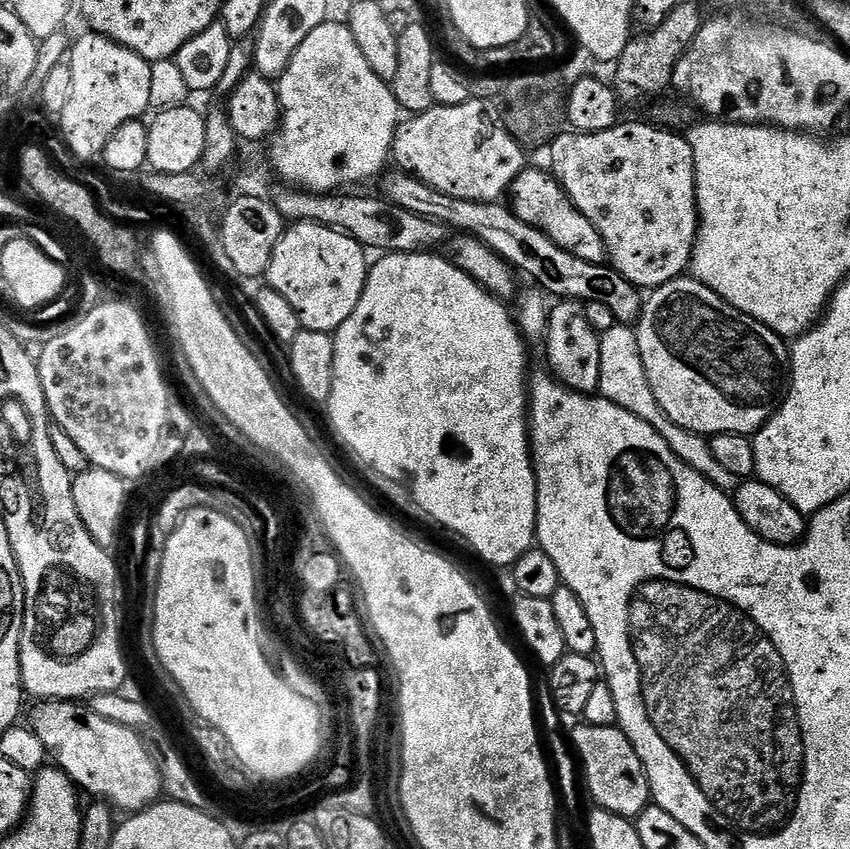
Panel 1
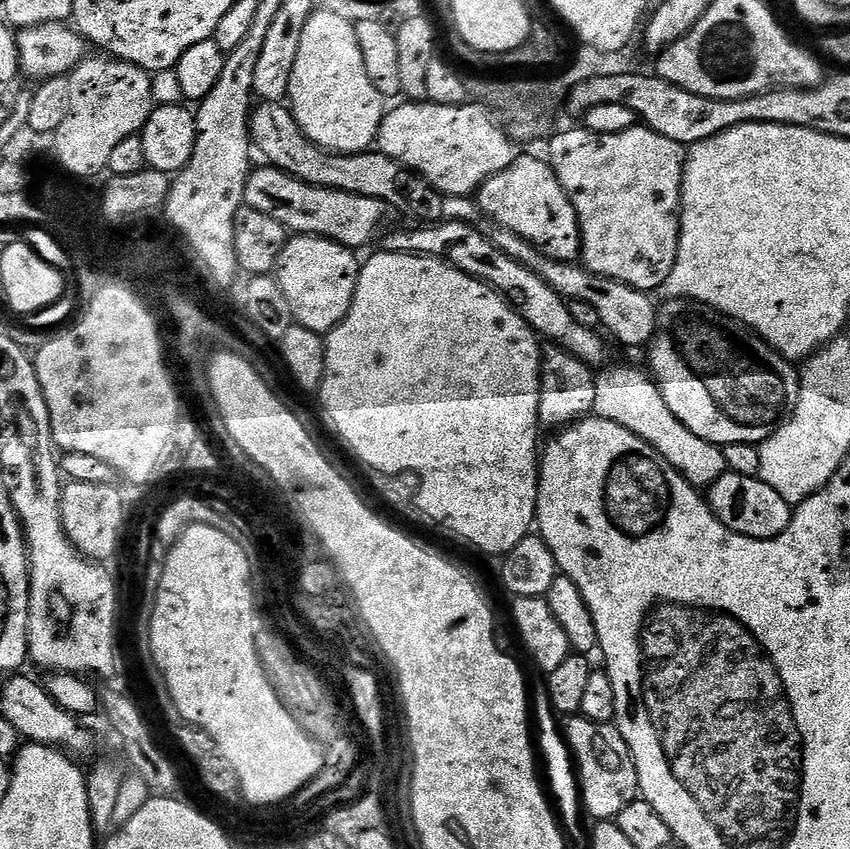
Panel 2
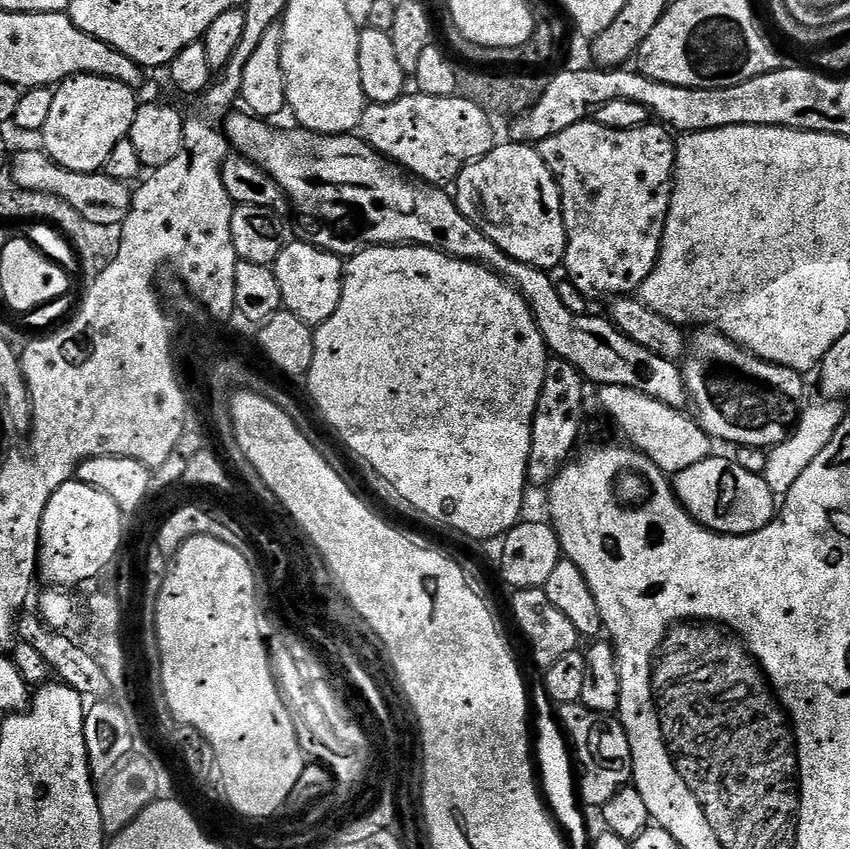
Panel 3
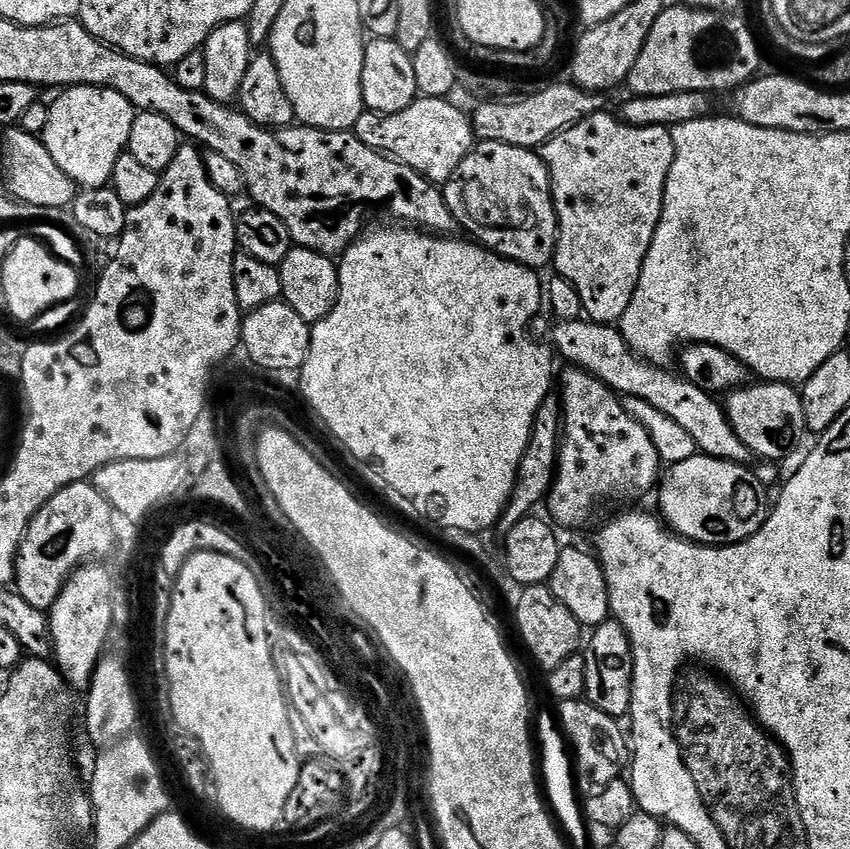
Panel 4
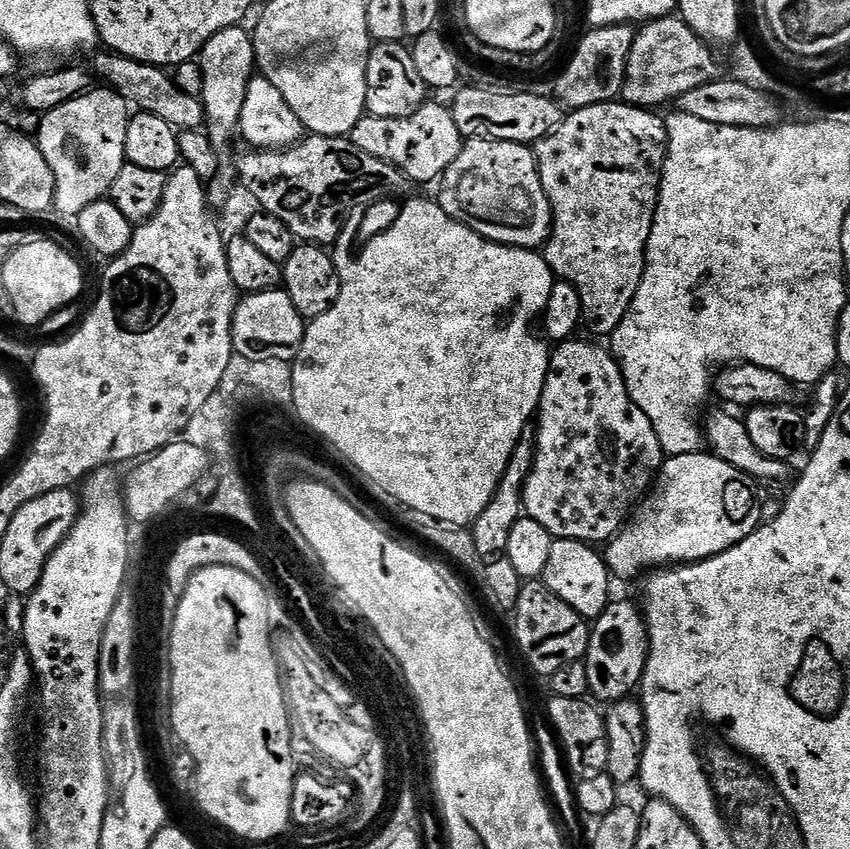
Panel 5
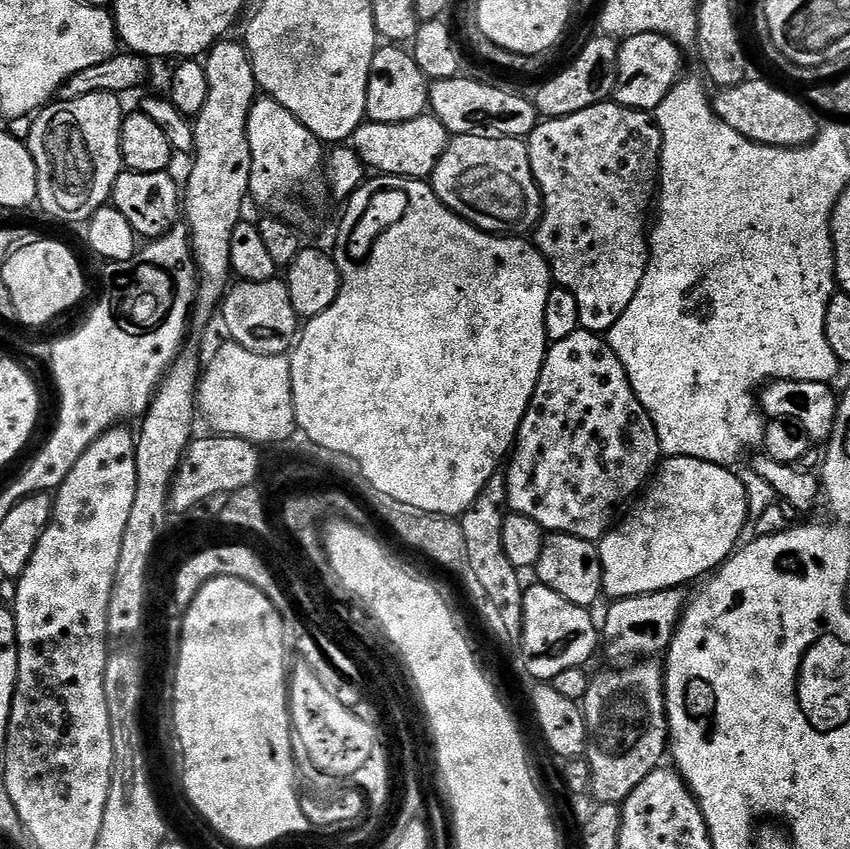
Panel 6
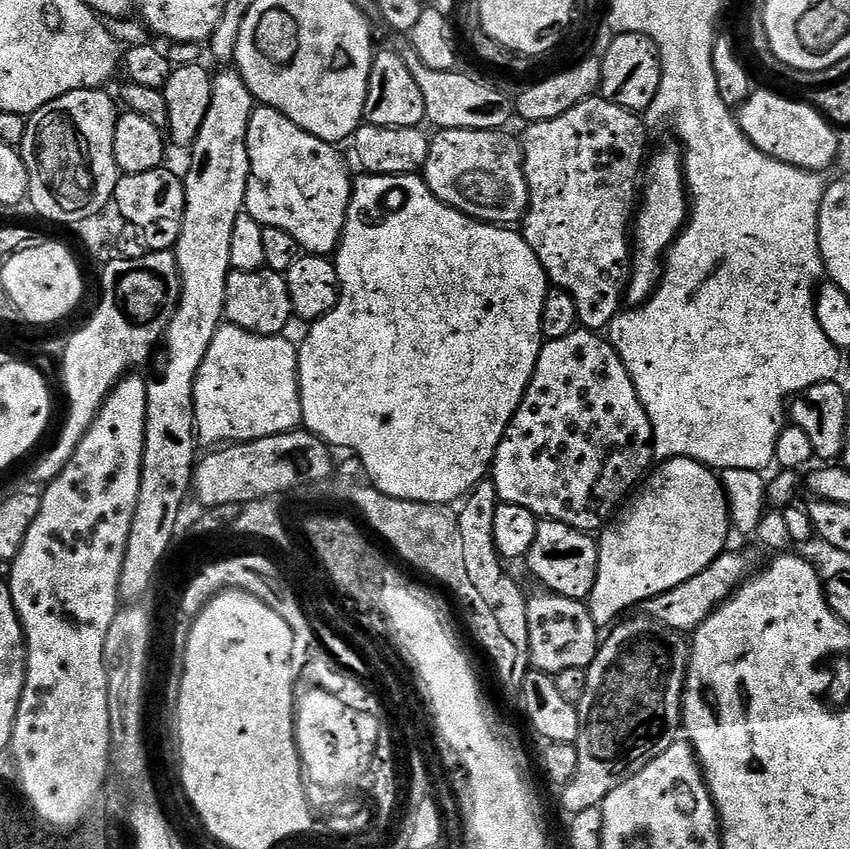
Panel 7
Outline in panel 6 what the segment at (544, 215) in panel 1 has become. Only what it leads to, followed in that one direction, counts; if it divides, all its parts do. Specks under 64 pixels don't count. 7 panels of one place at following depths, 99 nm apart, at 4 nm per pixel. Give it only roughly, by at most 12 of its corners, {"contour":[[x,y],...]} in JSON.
{"contour":[[452,136],[430,183],[483,232],[528,234],[540,188],[515,136]]}

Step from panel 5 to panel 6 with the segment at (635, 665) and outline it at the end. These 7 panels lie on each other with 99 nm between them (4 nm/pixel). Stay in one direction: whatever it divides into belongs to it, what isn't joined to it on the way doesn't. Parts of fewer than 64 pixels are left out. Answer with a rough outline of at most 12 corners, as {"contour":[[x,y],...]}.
{"contour":[[684,588],[611,601],[602,656],[663,653]]}

